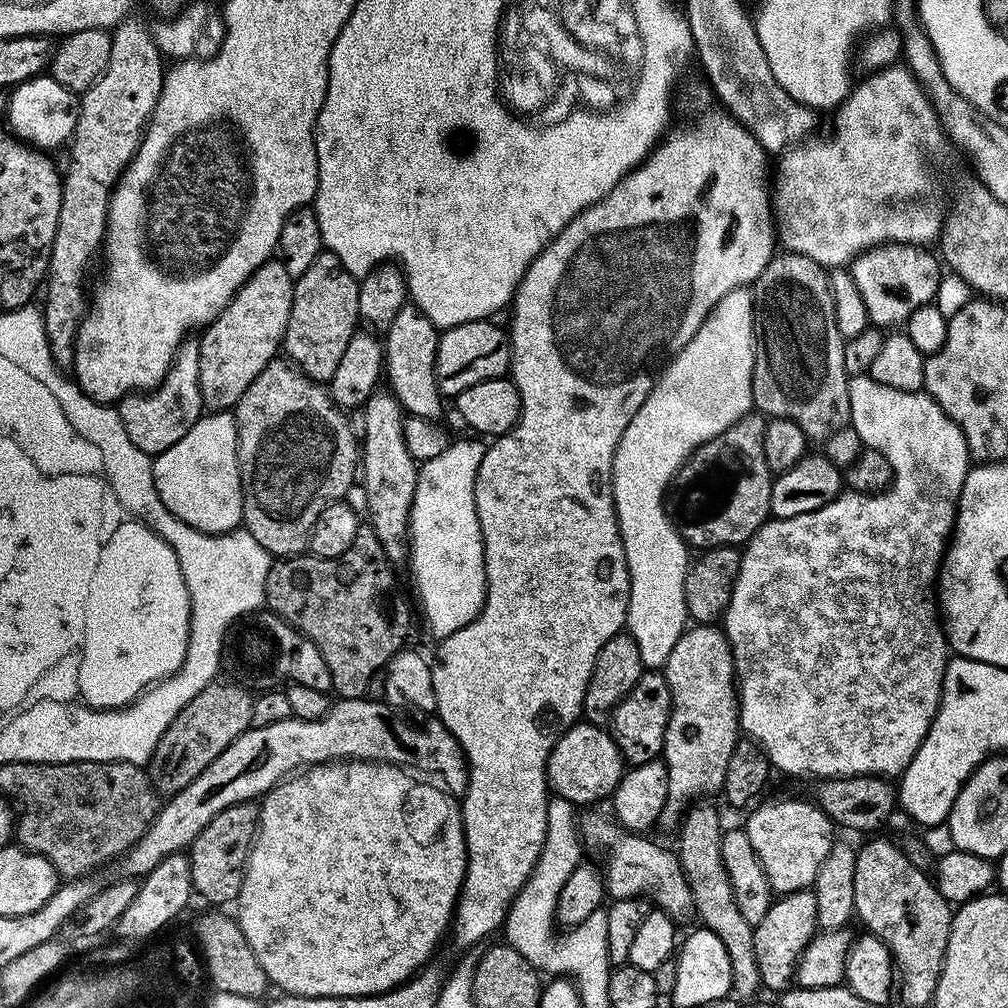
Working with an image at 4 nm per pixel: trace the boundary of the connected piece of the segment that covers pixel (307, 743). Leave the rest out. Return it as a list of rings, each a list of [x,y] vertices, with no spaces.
[[[337,699],[329,707],[327,714],[317,720],[289,718],[261,728],[247,728],[241,736],[234,738],[234,742],[230,742],[230,746],[226,746],[226,750],[222,750],[222,754],[218,754],[218,758],[214,758],[214,762],[210,762],[210,766],[206,766],[206,770],[202,770],[202,774],[198,774],[198,778],[194,778],[194,782],[190,782],[190,786],[173,792],[167,797],[168,805],[165,808],[163,805],[157,811],[146,834],[142,834],[136,847],[127,853],[126,861],[128,860],[130,867],[136,868],[135,875],[143,878],[150,870],[154,870],[154,866],[158,866],[158,862],[162,862],[162,858],[183,853],[194,842],[194,838],[198,838],[203,828],[215,816],[222,814],[222,810],[246,800],[253,801],[255,798],[263,797],[285,778],[301,770],[307,770],[313,764],[326,764],[329,760],[378,760],[385,764],[397,765],[405,770],[415,770],[417,773],[429,772],[432,776],[441,776],[444,779],[443,787],[449,793],[463,793],[468,783],[464,753],[461,752],[460,743],[454,738],[454,734],[446,730],[441,720],[425,719],[428,721],[419,728],[418,725],[395,716],[396,712],[383,699],[368,699]]]

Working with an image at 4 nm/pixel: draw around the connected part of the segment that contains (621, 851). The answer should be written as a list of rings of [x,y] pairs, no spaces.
[[[584,810],[578,816],[578,832],[585,840],[597,840],[602,847],[608,848],[608,872],[606,871],[606,892],[612,900],[631,900],[652,896],[659,911],[673,918],[681,918],[687,912],[693,911],[692,891],[684,868],[680,865],[679,855],[652,840],[647,840],[644,834],[620,834],[611,819],[608,820],[600,810]]]

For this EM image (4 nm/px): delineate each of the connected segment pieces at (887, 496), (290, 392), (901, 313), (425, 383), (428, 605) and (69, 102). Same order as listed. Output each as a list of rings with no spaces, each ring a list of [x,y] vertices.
[[[869,379],[868,412],[850,416],[850,427],[858,434],[861,445],[880,451],[891,471],[890,486],[876,495],[845,491],[826,506],[813,512],[798,514],[785,520],[769,519],[755,536],[743,545],[742,555],[732,581],[732,594],[722,617],[722,631],[732,645],[732,658],[736,662],[738,677],[738,707],[740,730],[747,739],[762,749],[773,769],[788,776],[804,776],[809,772],[815,778],[841,776],[891,777],[899,773],[914,758],[918,746],[926,738],[932,719],[940,705],[944,667],[950,659],[950,645],[938,615],[938,596],[931,588],[942,572],[946,545],[956,526],[956,513],[960,491],[968,477],[970,455],[963,430],[940,408],[938,402],[923,391],[903,392]]]
[[[280,360],[269,362],[256,380],[248,386],[234,407],[237,436],[236,457],[239,460],[240,484],[243,486],[244,494],[242,524],[247,532],[256,539],[261,549],[276,558],[287,558],[303,553],[307,549],[308,536],[312,532],[314,522],[318,522],[318,514],[322,514],[322,510],[326,510],[326,506],[343,501],[347,497],[344,495],[352,488],[352,479],[355,476],[357,479],[358,476],[358,436],[357,433],[355,436],[349,422],[346,420],[345,416],[347,415],[336,407],[331,395],[325,389],[324,391],[321,390],[323,387],[319,383],[309,381],[307,377],[299,376],[297,373],[294,373],[294,375],[285,372],[283,368],[284,366],[280,363]]]
[[[877,244],[874,248],[860,253],[850,265],[850,271],[858,290],[862,294],[862,302],[866,302],[866,310],[869,317],[874,318],[880,324],[889,320],[890,323],[896,324],[907,321],[908,315],[915,308],[920,308],[923,304],[931,304],[935,301],[936,291],[942,277],[942,266],[937,257],[931,256],[925,247],[915,244]]]
[[[408,302],[398,310],[386,325],[388,337],[382,340],[382,360],[386,365],[387,387],[401,402],[432,400],[436,396],[436,350],[440,345],[440,332],[436,324],[415,304]]]
[[[453,439],[438,458],[423,461],[418,468],[418,486],[412,503],[412,514],[408,521],[410,533],[410,561],[416,567],[416,584],[420,587],[420,604],[424,607],[424,616],[428,619],[428,628],[443,638],[462,630],[476,615],[484,609],[484,599],[488,593],[486,562],[484,561],[484,539],[482,526],[476,509],[476,475],[478,466],[482,466],[484,449],[483,439]]]
[[[41,74],[11,89],[7,97],[7,127],[12,135],[23,143],[40,150],[53,150],[52,148],[58,147],[59,144],[64,146],[71,141],[77,111],[77,97],[57,80],[52,79],[51,75]]]

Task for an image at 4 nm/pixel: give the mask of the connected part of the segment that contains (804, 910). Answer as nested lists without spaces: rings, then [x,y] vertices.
[[[812,888],[786,892],[773,899],[770,910],[766,910],[762,917],[762,922],[753,927],[754,958],[758,958],[760,982],[765,989],[773,988],[773,993],[779,994],[793,983],[799,958],[818,932],[816,910],[816,893]]]

